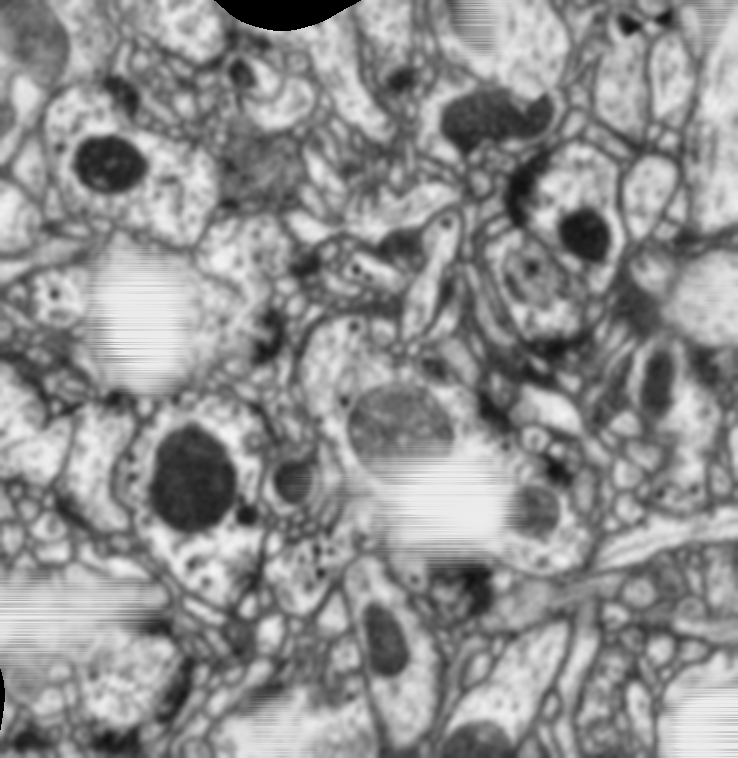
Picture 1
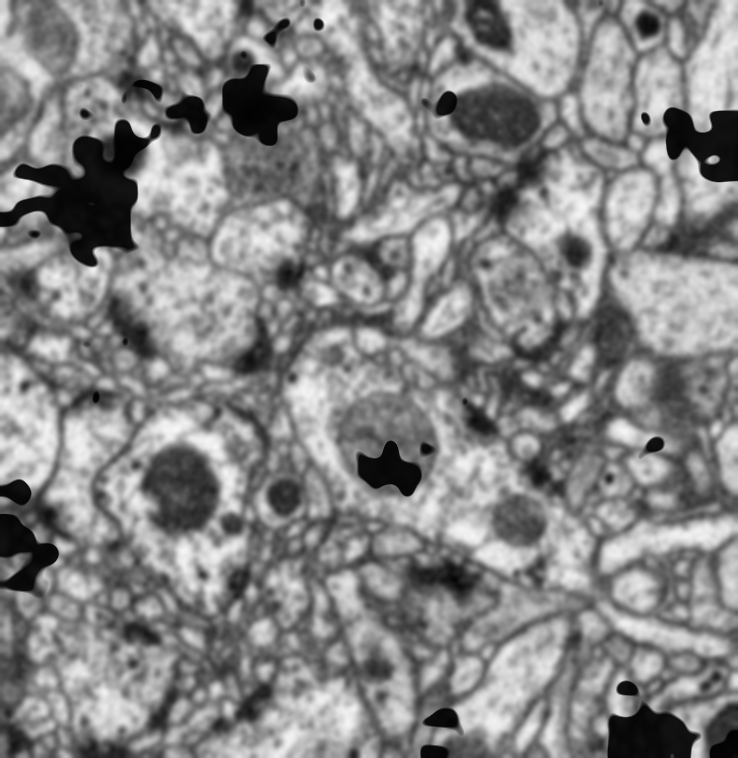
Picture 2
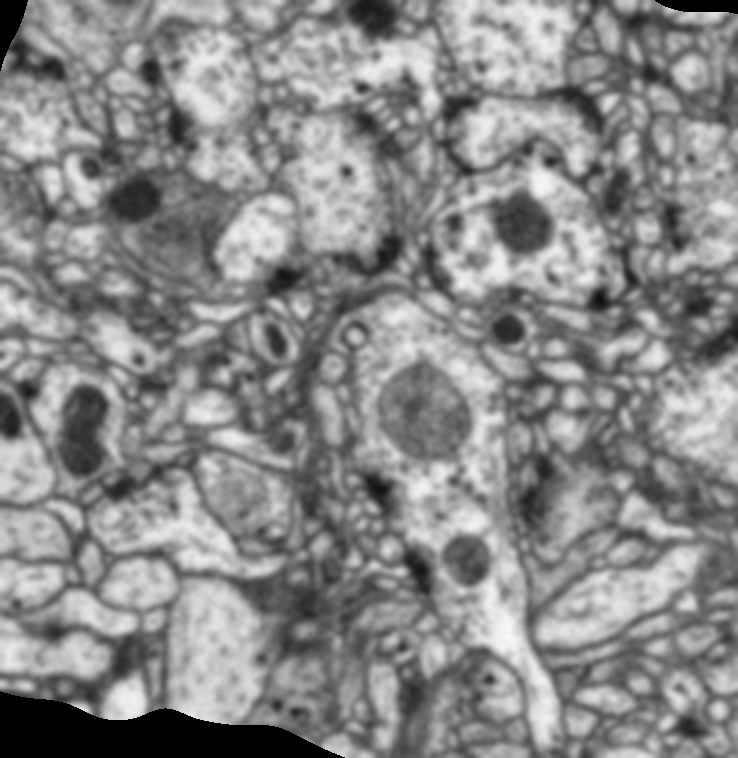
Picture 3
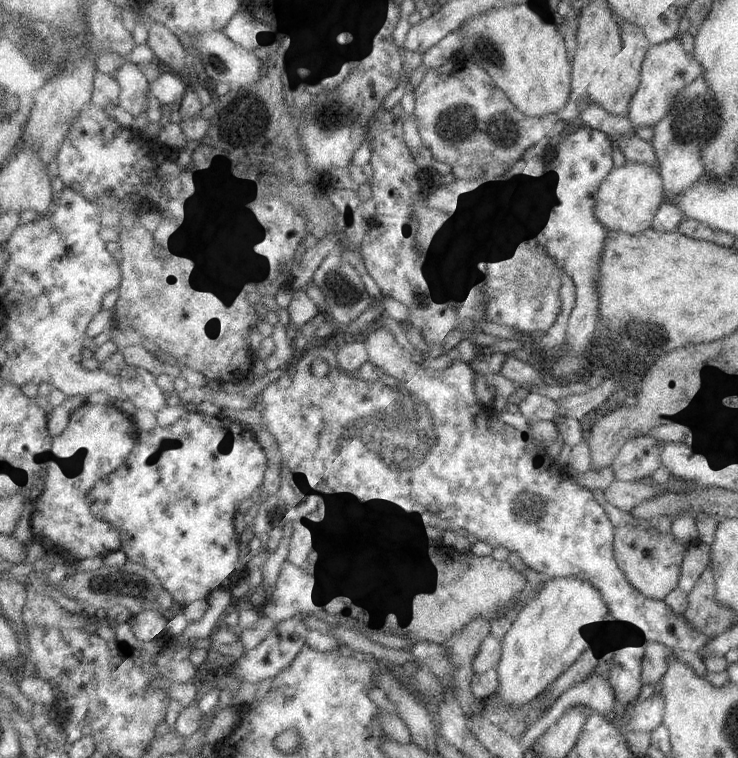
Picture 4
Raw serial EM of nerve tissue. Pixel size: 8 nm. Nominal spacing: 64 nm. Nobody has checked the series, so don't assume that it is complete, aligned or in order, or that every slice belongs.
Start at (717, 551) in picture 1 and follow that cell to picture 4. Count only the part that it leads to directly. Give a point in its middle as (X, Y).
(706, 614)

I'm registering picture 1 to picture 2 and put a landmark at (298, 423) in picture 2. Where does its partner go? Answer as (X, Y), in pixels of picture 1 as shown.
(311, 414)

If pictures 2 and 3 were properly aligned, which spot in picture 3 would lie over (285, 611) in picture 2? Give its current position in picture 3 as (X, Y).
(614, 356)

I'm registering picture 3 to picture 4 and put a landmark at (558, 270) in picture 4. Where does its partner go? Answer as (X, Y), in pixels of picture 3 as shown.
(230, 528)

